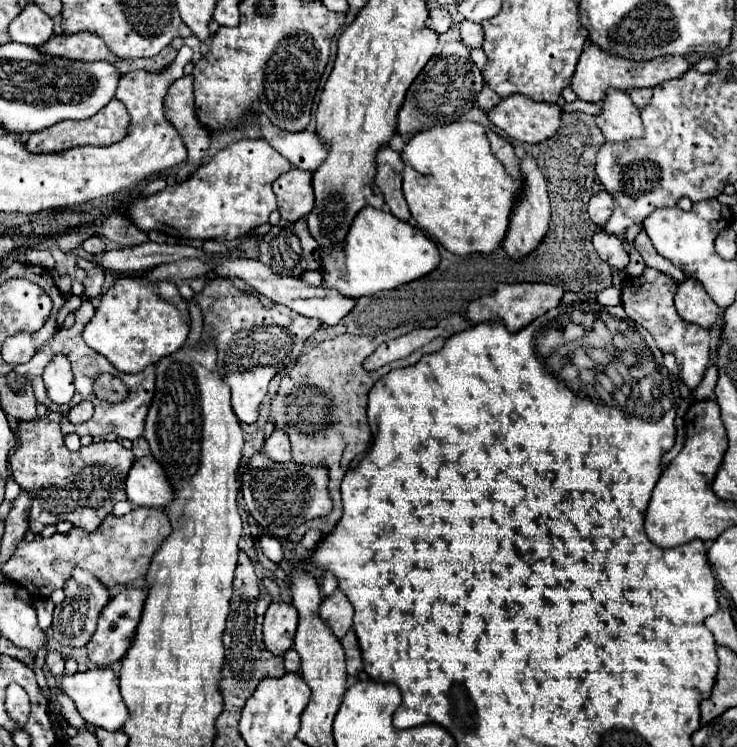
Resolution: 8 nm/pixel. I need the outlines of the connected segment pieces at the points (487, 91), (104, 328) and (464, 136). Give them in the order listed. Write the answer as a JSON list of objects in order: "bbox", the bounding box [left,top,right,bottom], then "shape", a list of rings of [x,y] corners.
[{"bbox":[478,85,500,111],"shape":[[[484,85],[480,95],[478,95],[478,107],[484,109],[484,111],[490,111],[498,101],[500,101],[500,97],[488,85]]]},{"bbox":[84,277,190,373],"shape":[[[124,277],[124,279],[118,279],[108,289],[108,293],[104,293],[100,297],[96,313],[84,329],[84,341],[94,351],[104,355],[118,371],[138,373],[146,365],[154,365],[162,357],[168,357],[174,351],[178,351],[184,345],[184,341],[188,339],[188,333],[190,333],[190,313],[188,313],[186,301],[182,299],[176,283],[168,283],[168,281],[150,283],[146,279],[126,279]]]},{"bbox":[402,121,522,257],"shape":[[[455,121],[448,125],[442,125],[442,127],[434,127],[434,129],[416,133],[416,135],[406,143],[406,147],[404,147],[404,151],[402,151],[402,161],[404,161],[404,165],[406,165],[406,169],[404,169],[404,197],[406,197],[408,207],[410,207],[410,213],[412,213],[412,217],[416,219],[416,223],[418,223],[420,229],[424,229],[432,239],[436,239],[444,249],[448,249],[448,251],[454,253],[454,255],[462,255],[462,257],[464,257],[464,255],[472,255],[472,253],[492,253],[492,251],[498,249],[498,245],[502,243],[502,239],[504,239],[504,235],[506,235],[506,231],[508,231],[510,215],[512,215],[512,209],[514,209],[514,205],[516,205],[516,199],[512,199],[512,197],[514,197],[514,193],[518,191],[518,187],[520,187],[522,183],[514,185],[514,179],[508,175],[508,171],[504,169],[504,165],[494,157],[494,153],[490,151],[490,143],[488,143],[488,137],[486,137],[486,129],[484,129],[482,125],[470,121]]]}]

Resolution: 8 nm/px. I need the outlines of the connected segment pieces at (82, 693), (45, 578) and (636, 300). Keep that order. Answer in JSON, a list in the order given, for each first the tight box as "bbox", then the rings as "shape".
[{"bbox":[60,667,128,731],"shape":[[[100,667],[98,669],[90,669],[86,673],[62,675],[60,689],[76,703],[76,709],[84,717],[84,721],[94,725],[94,727],[102,727],[106,731],[116,731],[128,719],[128,709],[126,709],[126,705],[122,701],[120,689],[118,689],[118,677],[108,667],[104,667],[104,669],[100,669]]]},{"bbox":[2,507,172,597],"shape":[[[138,507],[124,517],[108,515],[96,533],[74,527],[68,533],[54,533],[48,539],[20,541],[16,553],[8,563],[4,563],[2,573],[8,581],[26,587],[32,597],[50,597],[52,591],[62,589],[74,567],[82,567],[94,573],[108,589],[118,585],[122,587],[146,575],[156,549],[160,549],[162,541],[170,533],[172,525],[162,509]]]},{"bbox":[622,269,710,389],"shape":[[[646,269],[642,277],[630,279],[622,289],[622,305],[628,313],[628,319],[640,323],[656,341],[658,349],[662,353],[672,353],[676,357],[680,377],[688,385],[688,389],[696,389],[704,377],[704,371],[710,361],[710,335],[704,327],[686,323],[676,313],[674,307],[674,293],[676,293],[676,281],[656,269]]]}]

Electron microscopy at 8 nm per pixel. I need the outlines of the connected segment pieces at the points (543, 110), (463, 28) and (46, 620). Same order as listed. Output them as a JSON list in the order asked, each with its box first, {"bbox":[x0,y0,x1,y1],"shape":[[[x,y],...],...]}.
[{"bbox":[488,97,562,143],"shape":[[[506,97],[488,119],[522,143],[542,143],[556,135],[562,109],[554,103],[536,103],[528,97]]]},{"bbox":[460,21,484,47],"shape":[[[460,21],[460,35],[462,35],[462,43],[468,47],[480,47],[484,41],[484,31],[480,27],[480,23],[472,23],[472,21]]]},{"bbox":[34,599,54,629],"shape":[[[38,599],[34,603],[36,611],[38,611],[38,625],[42,629],[48,629],[52,623],[52,611],[54,611],[54,603],[50,599]]]}]

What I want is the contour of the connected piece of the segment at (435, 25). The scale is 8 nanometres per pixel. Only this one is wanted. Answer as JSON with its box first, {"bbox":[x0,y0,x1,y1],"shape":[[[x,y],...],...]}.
{"bbox":[426,9,452,35],"shape":[[[432,9],[430,15],[428,15],[428,23],[426,23],[426,25],[428,25],[432,31],[436,31],[438,35],[442,35],[442,33],[446,33],[446,31],[450,29],[452,17],[450,17],[450,13],[444,11],[444,9]]]}

